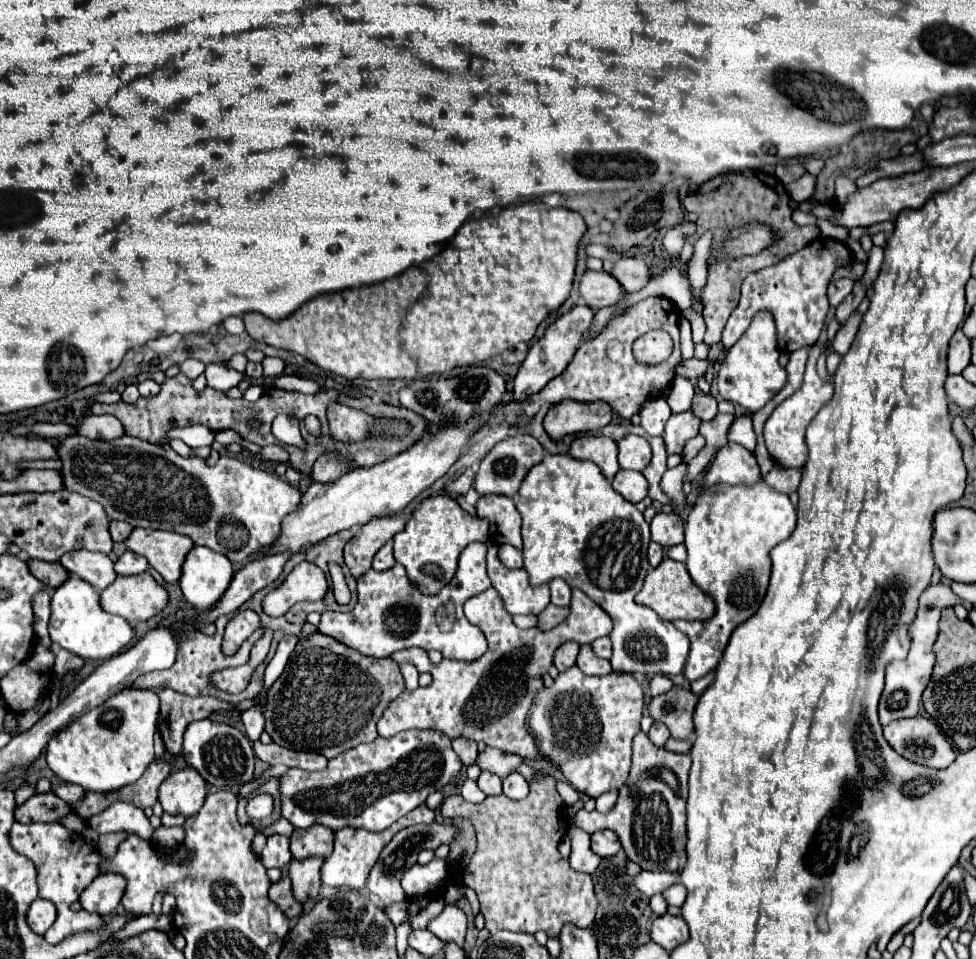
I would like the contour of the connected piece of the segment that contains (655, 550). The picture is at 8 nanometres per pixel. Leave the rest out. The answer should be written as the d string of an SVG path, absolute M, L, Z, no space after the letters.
M650 543L650 547L648 547L648 561L650 561L650 565L658 567L662 559L664 559L664 549L658 543Z

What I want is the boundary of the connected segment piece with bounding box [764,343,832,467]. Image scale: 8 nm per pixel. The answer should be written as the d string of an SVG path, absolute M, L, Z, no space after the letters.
M814 345L810 347L808 353L808 361L806 361L806 373L804 373L804 385L798 389L792 396L780 403L774 413L768 417L768 421L764 423L764 441L766 441L766 449L770 453L770 457L782 465L782 467L802 467L808 459L808 447L804 443L804 433L808 423L814 419L814 415L820 411L820 407L824 403L830 401L832 397L832 383L824 381L818 373L816 373L816 361L818 357L824 353L822 345Z

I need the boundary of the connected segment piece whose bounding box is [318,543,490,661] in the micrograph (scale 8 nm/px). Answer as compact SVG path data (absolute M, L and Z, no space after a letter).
M470 543L458 559L458 571L450 585L446 585L438 595L422 595L406 577L406 569L396 563L388 571L366 571L358 577L358 603L350 613L324 611L318 631L334 637L336 641L352 647L366 657L388 657L392 651L420 647L424 651L436 649L446 659L454 661L474 661L486 651L484 633L472 625L464 613L462 605L466 599L490 589L490 579L486 575L486 543Z

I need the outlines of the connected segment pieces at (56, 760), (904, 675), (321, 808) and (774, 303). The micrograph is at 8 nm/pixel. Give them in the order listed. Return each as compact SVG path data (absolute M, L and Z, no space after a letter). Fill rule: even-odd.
M124 689L116 693L104 705L82 715L78 721L70 723L48 741L46 745L48 767L62 781L76 783L82 789L90 789L90 791L116 791L138 781L142 773L146 771L146 767L154 761L152 737L156 733L158 711L160 711L160 701L158 701L156 691L152 689Z
M942 583L928 585L926 591L920 595L920 605L918 605L918 611L916 611L916 619L910 623L910 631L908 631L908 635L910 635L908 659L888 663L888 667L886 667L886 685L884 685L884 691L882 691L880 705L878 705L878 715L880 715L882 725L888 725L890 721L896 721L896 719L902 719L902 717L916 717L918 715L922 691L926 689L926 685L930 681L930 675L932 675L932 669L934 669L934 663L936 663L936 655L932 651L932 645L934 645L936 637L938 637L940 613L942 613L942 609L954 607L958 603L960 603L960 599L950 591L948 585L942 585ZM894 691L904 691L906 695L902 699L894 699L894 695L892 695ZM906 697L910 701L910 711L890 711L890 709L898 709L898 707L906 705Z
M402 731L390 739L378 737L374 743L362 743L354 749L344 751L342 755L328 761L324 771L304 771L304 769L288 769L280 777L280 813L288 819L294 829L308 829L314 823L322 823L332 831L342 827L364 827L368 831L384 831L400 817L410 813L414 807L422 805L426 797L434 791L444 789L454 781L460 773L462 761L454 753L450 745L450 737L440 731Z
M818 237L816 241L810 243L810 247L804 247L802 251L788 255L774 267L766 267L762 271L750 273L742 283L742 299L726 323L722 345L730 349L748 329L754 313L762 309L768 309L774 315L780 351L792 353L796 349L814 345L820 337L820 331L824 327L824 319L830 307L826 297L826 287L834 271L840 265L850 265L850 263L852 263L852 253L842 241Z

